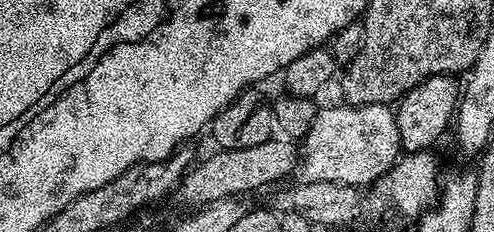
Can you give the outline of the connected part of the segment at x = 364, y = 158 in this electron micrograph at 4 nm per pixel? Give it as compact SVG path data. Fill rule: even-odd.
M338 103L332 108L320 107L315 113L313 126L309 126L306 136L302 137L297 163L298 179L304 184L374 185L401 155L395 113L386 104Z

